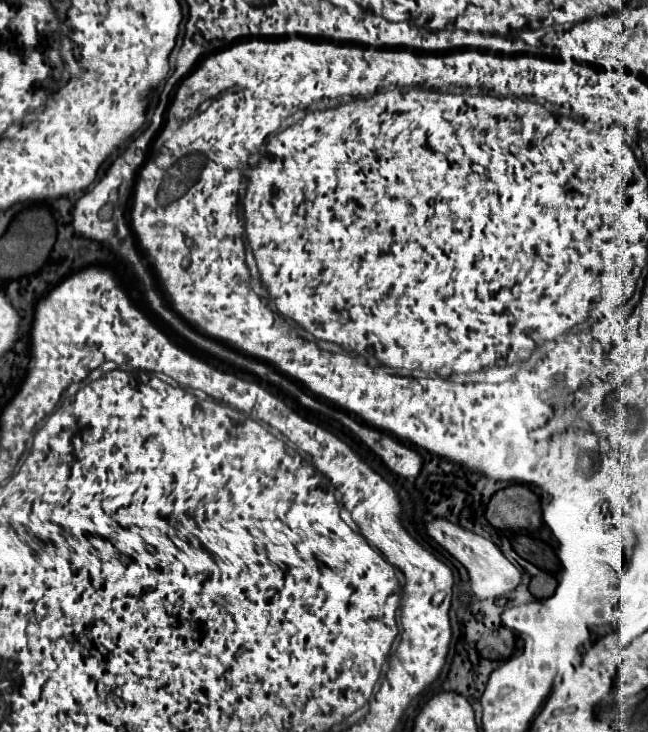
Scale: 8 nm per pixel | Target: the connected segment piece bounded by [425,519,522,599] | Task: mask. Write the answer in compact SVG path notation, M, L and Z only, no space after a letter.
M433 519L425 523L427 535L435 539L445 551L449 551L469 573L469 585L477 599L497 599L505 597L509 591L513 591L513 584L520 584L522 573L503 555L497 545L469 529L463 529L461 525L455 525L447 519Z

